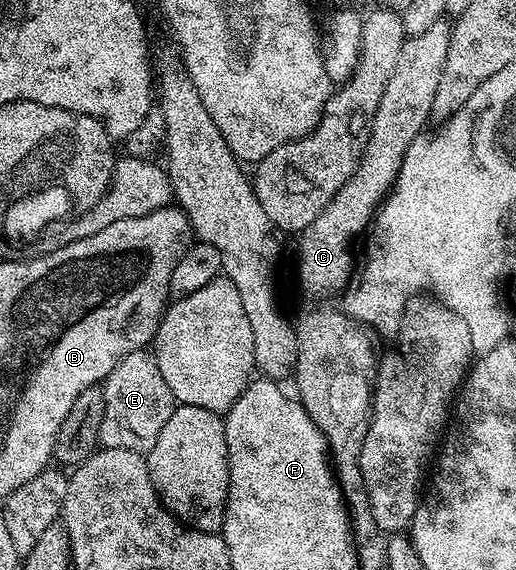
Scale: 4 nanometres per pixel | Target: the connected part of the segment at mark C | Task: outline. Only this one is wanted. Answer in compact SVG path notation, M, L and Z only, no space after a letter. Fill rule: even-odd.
M434 22L425 32L404 37L393 76L389 76L389 84L385 84L385 96L381 96L381 104L371 121L371 135L353 176L298 239L299 282L311 294L343 292L352 281L351 241L372 225L383 199L395 186L409 144L424 133L423 125L431 118L433 96L437 96L437 84L451 43L451 26L445 23Z

